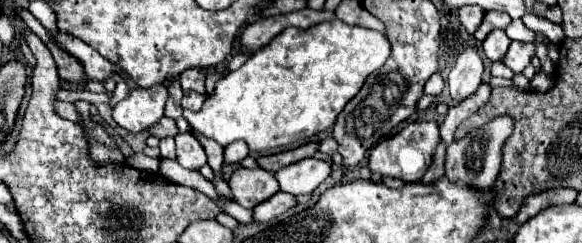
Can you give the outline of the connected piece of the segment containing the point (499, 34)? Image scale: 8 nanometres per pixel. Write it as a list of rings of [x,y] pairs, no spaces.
[[[492,30],[490,36],[486,36],[486,40],[482,42],[484,56],[490,58],[492,62],[500,62],[506,56],[508,46],[510,46],[510,38],[506,36],[504,30]]]

